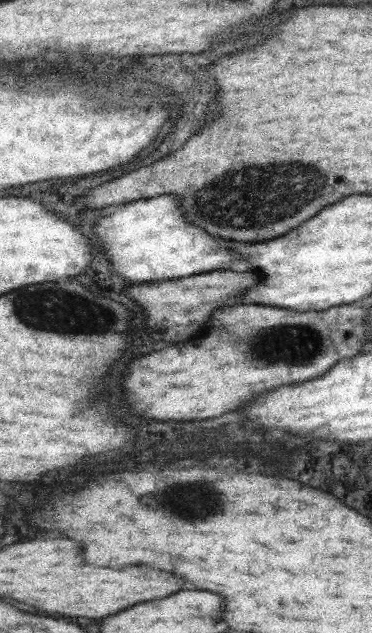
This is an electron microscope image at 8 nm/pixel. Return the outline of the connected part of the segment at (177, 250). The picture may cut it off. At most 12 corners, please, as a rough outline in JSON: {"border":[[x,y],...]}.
{"border":[[167,194],[111,210],[95,232],[137,284],[239,260]]}

